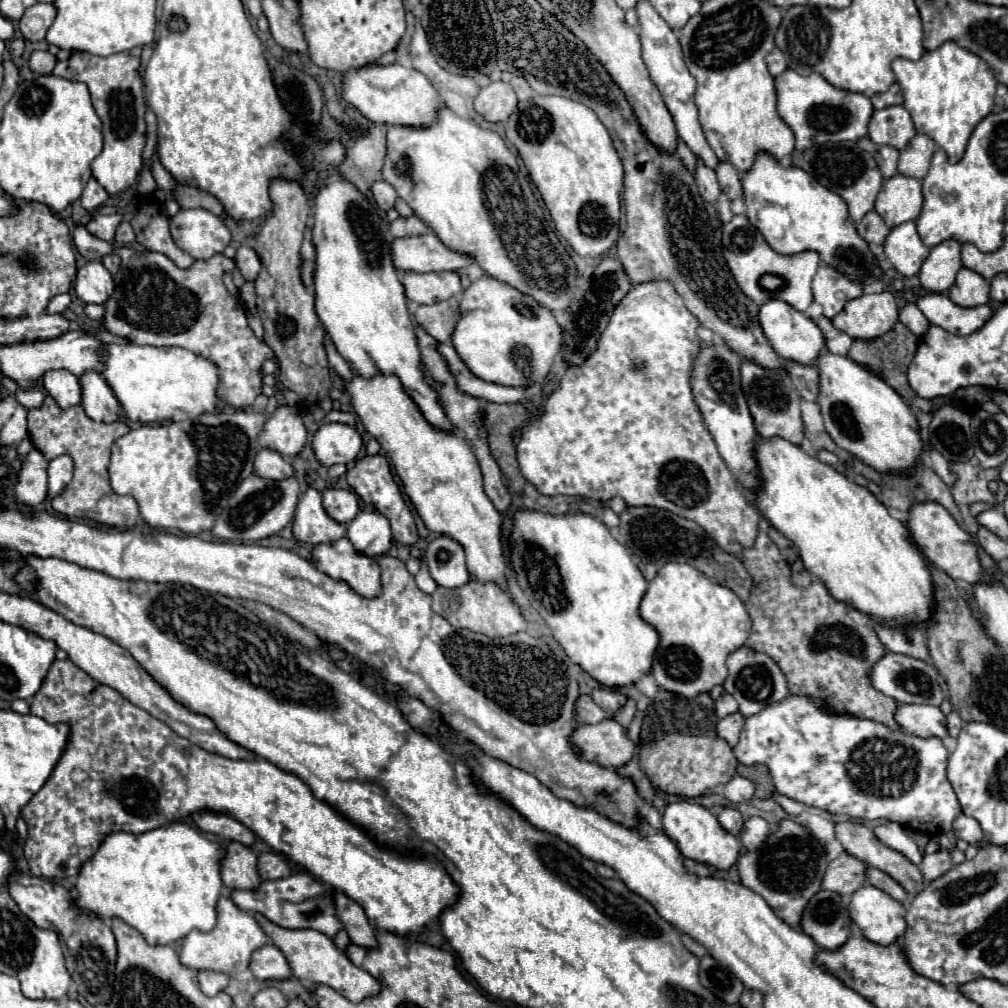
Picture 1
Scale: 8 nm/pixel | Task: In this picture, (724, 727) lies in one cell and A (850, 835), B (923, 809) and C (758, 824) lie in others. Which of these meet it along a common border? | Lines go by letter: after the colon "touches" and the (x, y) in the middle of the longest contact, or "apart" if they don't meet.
A: apart
B: touches (740, 732)
C: apart

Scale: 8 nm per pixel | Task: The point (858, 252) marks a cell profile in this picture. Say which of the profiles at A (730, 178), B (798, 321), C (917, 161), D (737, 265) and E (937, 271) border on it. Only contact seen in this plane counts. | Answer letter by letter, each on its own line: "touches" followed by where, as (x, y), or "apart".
A: touches (742, 190)
B: apart
C: apart
D: touches (773, 248)
E: apart

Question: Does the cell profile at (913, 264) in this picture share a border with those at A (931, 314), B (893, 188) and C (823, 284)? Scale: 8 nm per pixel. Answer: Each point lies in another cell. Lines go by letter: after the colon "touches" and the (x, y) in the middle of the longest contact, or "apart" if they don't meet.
A: apart
B: touches (903, 222)
C: apart

